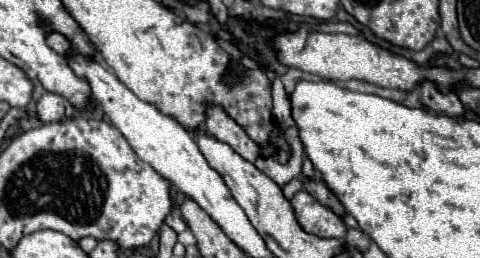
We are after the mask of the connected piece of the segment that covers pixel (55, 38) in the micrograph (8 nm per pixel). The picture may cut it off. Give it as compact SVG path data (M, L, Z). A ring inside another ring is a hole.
M49 33L47 35L47 43L49 43L51 49L55 49L57 53L63 53L63 55L67 55L69 49L71 49L71 43L63 35L59 35L59 33Z

